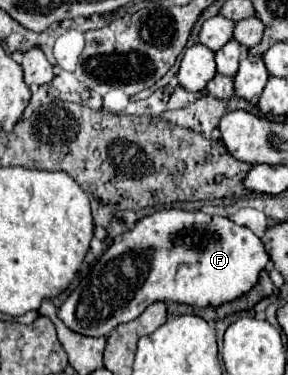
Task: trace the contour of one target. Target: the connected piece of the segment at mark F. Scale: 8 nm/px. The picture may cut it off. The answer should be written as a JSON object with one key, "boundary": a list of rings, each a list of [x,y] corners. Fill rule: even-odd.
{"boundary":[[[167,208],[167,210],[159,210],[151,216],[145,216],[143,220],[139,220],[135,224],[133,230],[127,230],[123,236],[121,236],[121,242],[113,242],[109,246],[109,250],[99,258],[99,262],[93,264],[91,272],[89,272],[89,278],[83,280],[71,294],[69,298],[61,304],[59,308],[59,318],[73,330],[73,332],[79,332],[79,334],[85,334],[85,336],[109,336],[109,332],[117,326],[117,324],[123,324],[123,322],[131,322],[135,320],[137,316],[143,314],[143,310],[153,304],[153,302],[179,302],[179,304],[189,304],[189,306],[223,306],[235,298],[241,298],[243,294],[247,294],[247,290],[251,290],[251,286],[255,286],[257,278],[259,278],[259,272],[267,266],[269,262],[269,254],[265,252],[263,248],[263,242],[257,238],[257,234],[245,226],[239,226],[235,222],[231,222],[229,218],[225,216],[209,216],[201,210],[195,210],[195,212],[187,212],[187,210],[177,210],[177,208]]]}

